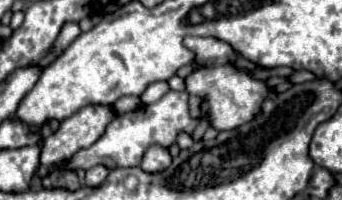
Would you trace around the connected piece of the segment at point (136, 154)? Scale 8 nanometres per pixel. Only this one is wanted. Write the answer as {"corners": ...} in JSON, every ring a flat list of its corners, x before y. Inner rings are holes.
{"corners":[[170,90,168,94,164,94,158,102,154,104,144,104,134,112,128,114,116,114,110,124,106,126,104,134,86,150,80,150,80,154,76,154,76,158,72,158,70,168,92,168,92,166,106,166,108,170,114,168,132,168,138,166,144,152,152,146,158,144,162,148,170,148,172,144,176,144,176,138,180,132,192,134,194,128,198,126,198,118,190,116,190,106,188,106,190,94,184,92,174,92]]}

